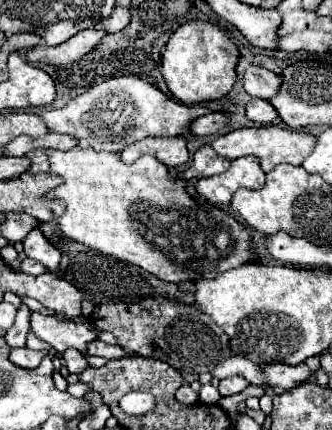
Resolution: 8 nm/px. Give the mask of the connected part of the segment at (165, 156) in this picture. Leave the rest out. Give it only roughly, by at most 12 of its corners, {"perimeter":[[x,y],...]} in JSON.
{"perimeter":[[147,137],[121,153],[125,163],[153,155],[167,167],[189,161],[185,137]]}

